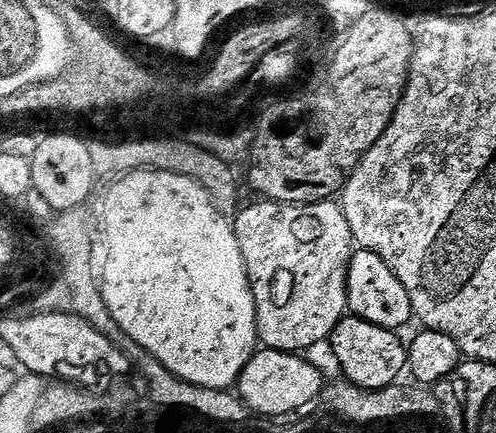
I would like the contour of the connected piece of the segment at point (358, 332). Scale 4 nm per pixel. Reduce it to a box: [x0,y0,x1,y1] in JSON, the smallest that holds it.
[330,315,406,389]

